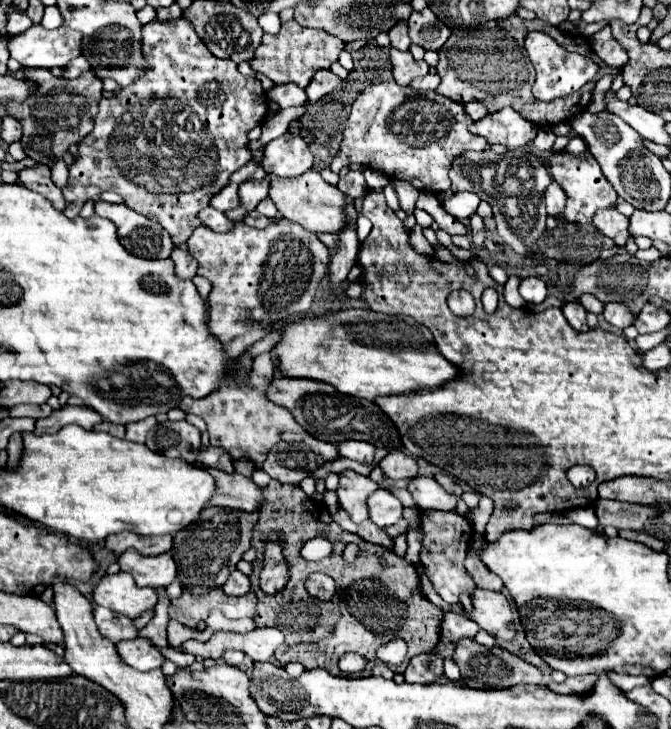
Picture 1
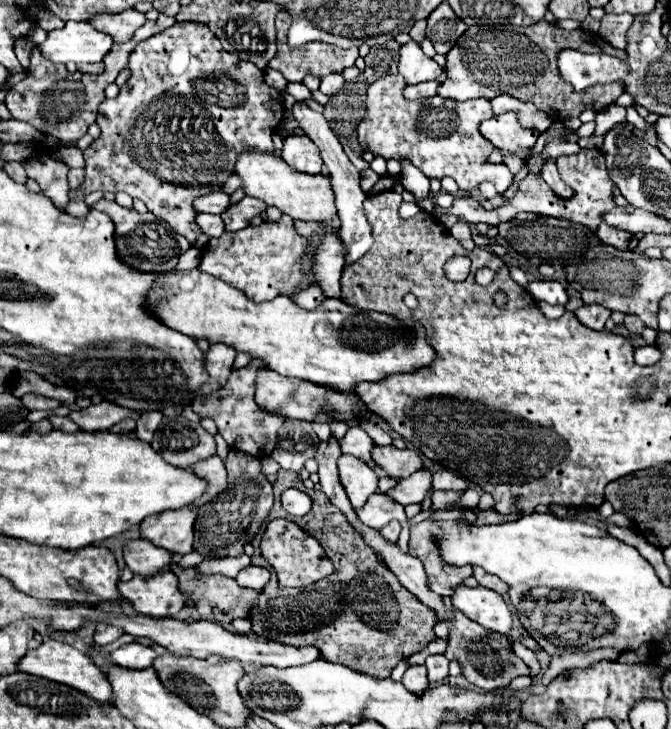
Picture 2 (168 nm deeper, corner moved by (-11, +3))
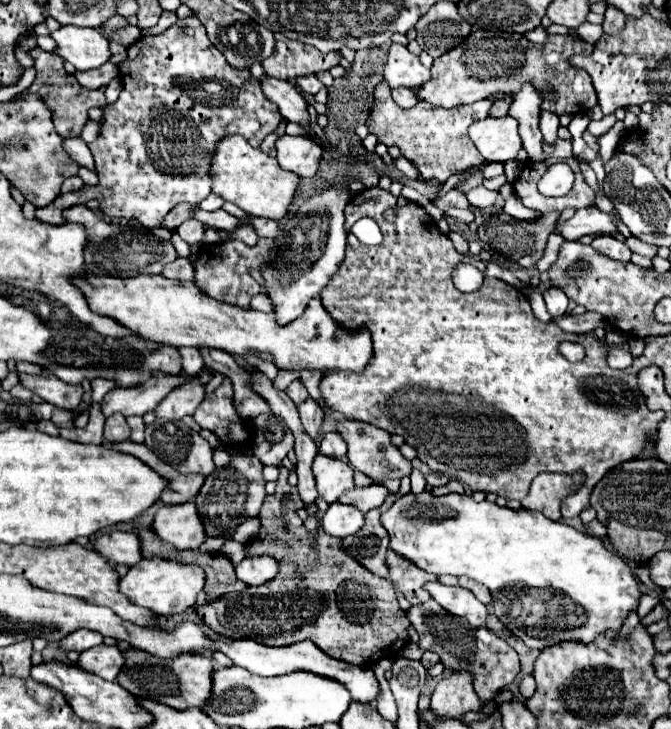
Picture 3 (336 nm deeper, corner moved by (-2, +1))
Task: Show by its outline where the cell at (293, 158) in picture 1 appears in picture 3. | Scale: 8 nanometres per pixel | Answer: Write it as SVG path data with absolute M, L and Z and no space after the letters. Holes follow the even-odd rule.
M283 135L275 143L277 161L285 171L293 171L299 177L315 177L319 169L319 159L323 149L319 143L311 143L311 139Z

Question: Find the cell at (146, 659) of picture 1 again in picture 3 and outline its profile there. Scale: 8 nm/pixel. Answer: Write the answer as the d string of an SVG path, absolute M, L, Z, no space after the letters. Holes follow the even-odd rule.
M99 645L83 651L77 665L103 677L105 681L117 681L117 675L123 671L125 657L117 645Z

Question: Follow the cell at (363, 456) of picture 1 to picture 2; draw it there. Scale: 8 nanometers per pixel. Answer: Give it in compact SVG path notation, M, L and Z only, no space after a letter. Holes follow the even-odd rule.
M350 427L346 431L346 435L342 437L340 443L340 451L346 453L346 455L354 455L362 461L366 461L368 465L372 465L372 457L370 457L370 451L372 451L372 445L374 441L366 435L366 431L362 431L360 427Z

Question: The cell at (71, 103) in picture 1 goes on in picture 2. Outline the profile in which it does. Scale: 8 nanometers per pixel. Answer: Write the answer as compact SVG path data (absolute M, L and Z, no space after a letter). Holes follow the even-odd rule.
M160 15L156 21L146 21L132 37L132 41L124 45L114 45L112 51L106 55L106 71L102 75L88 75L88 73L70 73L62 63L52 63L42 57L38 45L32 47L30 57L30 75L24 77L20 83L16 83L6 93L6 107L10 109L12 117L18 121L26 121L34 125L44 135L54 135L62 141L78 141L86 131L88 125L96 121L98 105L106 99L104 89L106 85L114 83L118 73L128 65L130 51L144 39L172 27L176 23L174 17Z

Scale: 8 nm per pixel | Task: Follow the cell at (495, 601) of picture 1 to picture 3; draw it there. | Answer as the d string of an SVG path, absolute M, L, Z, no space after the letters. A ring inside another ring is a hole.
M435 581L435 583L427 583L425 589L445 611L449 611L451 615L457 615L457 617L465 617L469 621L469 625L475 629L479 629L489 615L485 605L475 595L471 595L471 591L467 591L463 587L447 587L447 585Z

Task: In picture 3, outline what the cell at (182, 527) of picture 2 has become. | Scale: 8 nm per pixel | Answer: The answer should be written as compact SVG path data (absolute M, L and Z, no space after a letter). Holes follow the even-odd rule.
M163 505L155 517L151 529L155 535L175 549L197 549L207 537L203 535L203 525L199 523L199 515L195 515L195 505Z

